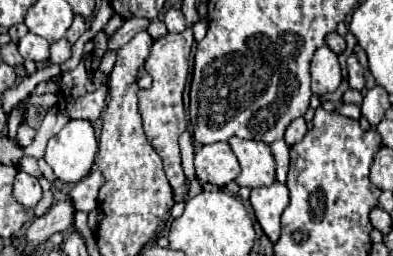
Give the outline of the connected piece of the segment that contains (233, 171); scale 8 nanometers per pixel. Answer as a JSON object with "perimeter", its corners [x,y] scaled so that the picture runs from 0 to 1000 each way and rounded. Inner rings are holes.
{"perimeter":[[[573,555],[511,570],[496,594],[496,664],[511,719],[532,711],[557,734],[573,734],[613,672],[593,586]]]}

